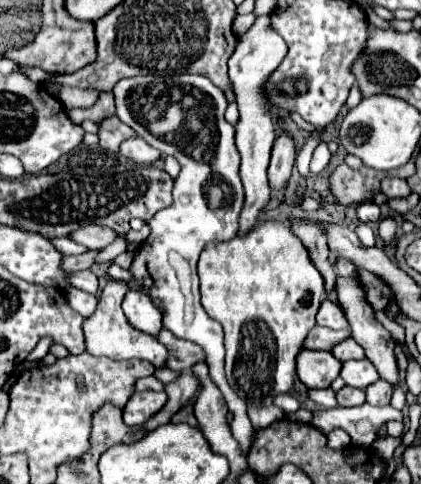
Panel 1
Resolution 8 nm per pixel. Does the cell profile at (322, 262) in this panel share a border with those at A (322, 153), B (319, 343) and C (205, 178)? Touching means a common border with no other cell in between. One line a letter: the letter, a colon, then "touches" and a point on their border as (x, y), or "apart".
A: apart
B: apart
C: apart

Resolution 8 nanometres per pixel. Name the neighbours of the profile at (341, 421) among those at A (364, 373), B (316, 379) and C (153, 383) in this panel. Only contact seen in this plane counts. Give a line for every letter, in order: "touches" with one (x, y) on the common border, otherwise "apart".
A: apart
B: apart
C: apart

